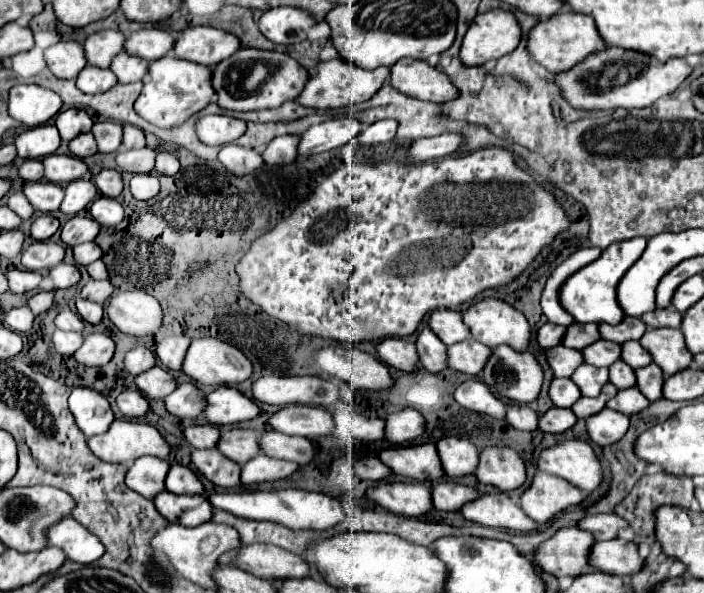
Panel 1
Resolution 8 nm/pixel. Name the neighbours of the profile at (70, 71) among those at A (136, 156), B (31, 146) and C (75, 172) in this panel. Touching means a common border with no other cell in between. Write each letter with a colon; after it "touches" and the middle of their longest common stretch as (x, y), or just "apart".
A: apart
B: apart
C: apart

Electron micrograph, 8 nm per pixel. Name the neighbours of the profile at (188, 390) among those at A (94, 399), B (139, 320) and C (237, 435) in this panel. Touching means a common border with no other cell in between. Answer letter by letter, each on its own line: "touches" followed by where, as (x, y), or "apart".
A: apart
B: apart
C: apart

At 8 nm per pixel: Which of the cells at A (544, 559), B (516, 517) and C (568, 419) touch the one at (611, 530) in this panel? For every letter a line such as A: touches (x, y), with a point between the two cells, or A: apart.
A: touches (587, 530)
B: apart
C: apart

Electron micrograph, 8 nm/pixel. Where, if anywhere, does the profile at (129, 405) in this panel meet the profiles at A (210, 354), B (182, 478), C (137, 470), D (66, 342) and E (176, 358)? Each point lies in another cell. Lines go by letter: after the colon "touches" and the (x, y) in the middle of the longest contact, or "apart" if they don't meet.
A: apart
B: apart
C: apart
D: apart
E: apart

